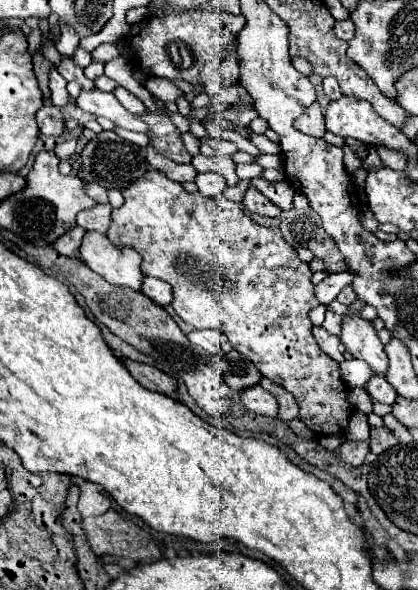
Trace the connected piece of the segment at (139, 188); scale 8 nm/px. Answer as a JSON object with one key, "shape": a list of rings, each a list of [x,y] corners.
{"shape":[[[148,170],[144,176],[140,176],[138,182],[132,182],[132,186],[128,186],[128,188],[122,192],[122,196],[124,196],[124,204],[122,204],[120,208],[114,208],[114,210],[112,210],[112,224],[110,224],[106,236],[112,238],[112,242],[114,242],[116,246],[126,244],[126,246],[134,248],[134,250],[142,256],[142,272],[144,272],[146,276],[160,278],[160,280],[164,280],[164,282],[168,282],[168,284],[172,286],[172,296],[174,296],[174,298],[172,298],[172,306],[174,306],[176,314],[178,314],[184,322],[192,324],[194,328],[214,328],[214,330],[220,330],[220,332],[228,338],[228,342],[232,344],[234,350],[238,350],[242,356],[246,356],[248,360],[252,360],[252,362],[256,364],[256,368],[262,372],[262,376],[270,378],[272,382],[276,382],[276,384],[280,384],[282,388],[286,388],[288,392],[292,392],[294,398],[296,398],[296,402],[298,402],[298,406],[300,406],[300,420],[302,420],[312,432],[316,432],[316,434],[320,434],[320,436],[344,432],[344,428],[348,426],[348,418],[350,418],[350,414],[352,414],[352,406],[350,406],[350,402],[348,402],[348,388],[344,386],[344,382],[342,382],[342,378],[340,378],[340,364],[338,364],[336,360],[332,360],[328,354],[324,354],[324,352],[320,350],[318,342],[316,342],[314,336],[312,336],[312,322],[310,322],[310,318],[308,318],[308,312],[310,312],[314,306],[318,306],[318,300],[316,300],[316,296],[314,296],[314,284],[310,282],[312,272],[310,272],[310,266],[308,266],[308,264],[304,264],[302,260],[298,260],[296,250],[282,238],[280,228],[264,228],[264,226],[258,226],[256,222],[252,222],[252,218],[250,218],[246,212],[240,210],[240,206],[238,206],[236,202],[226,200],[222,194],[220,194],[220,198],[204,198],[200,192],[190,194],[190,192],[186,192],[186,190],[182,188],[182,184],[166,178],[166,176],[164,176],[162,172],[158,172],[158,170]]]}

